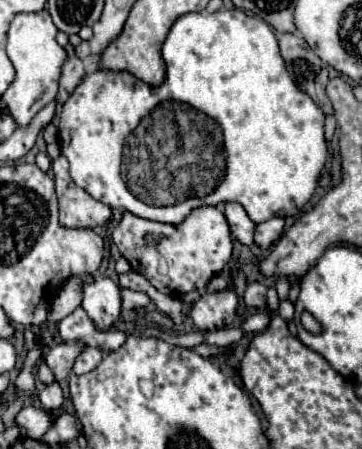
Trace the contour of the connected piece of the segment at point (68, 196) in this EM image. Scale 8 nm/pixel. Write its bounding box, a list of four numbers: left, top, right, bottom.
[51,156,111,228]

